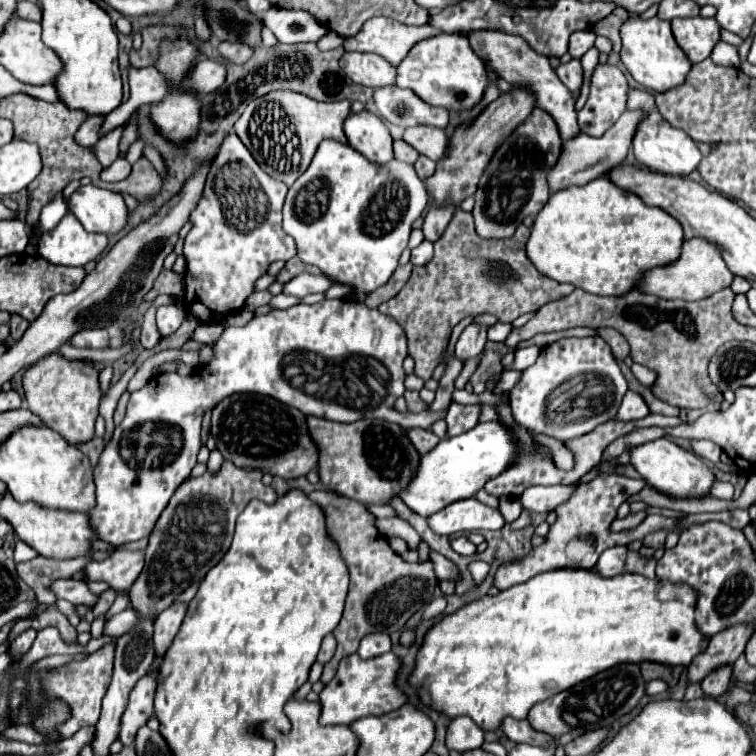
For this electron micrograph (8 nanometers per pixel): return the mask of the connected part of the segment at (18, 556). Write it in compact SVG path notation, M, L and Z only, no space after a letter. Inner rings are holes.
M16 539L16 547L14 547L14 561L16 561L16 563L30 561L30 559L34 559L36 555L38 555L38 553L36 553L32 547L28 547L24 541Z

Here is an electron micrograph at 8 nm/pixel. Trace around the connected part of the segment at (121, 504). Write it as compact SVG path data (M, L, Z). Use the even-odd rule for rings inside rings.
M324 299L320 303L314 303L314 305L294 305L290 309L284 309L284 311L270 311L266 315L258 315L254 317L252 321L248 321L244 327L228 327L224 329L224 333L220 335L220 339L212 345L212 351L214 351L214 357L210 363L198 367L194 373L182 377L178 373L160 373L160 375L154 375L142 389L134 391L130 395L130 401L128 401L128 409L126 409L126 417L124 421L114 429L114 435L110 439L110 443L106 445L106 449L102 451L100 455L100 461L98 465L94 467L94 483L96 483L96 507L92 511L88 511L94 527L98 527L98 537L110 545L122 545L122 543L130 543L130 541L140 541L144 537L148 537L152 533L152 527L154 523L158 521L160 513L164 511L164 507L168 505L172 493L176 491L176 487L190 477L190 471L192 467L196 465L196 455L198 455L198 449L202 445L200 441L200 433L202 433L202 415L206 411L212 411L222 399L226 399L228 395L234 395L234 393L260 393L260 395L268 395L268 397L274 397L274 399L280 399L282 403L288 403L290 407L296 407L300 411L304 411L304 415L314 415L314 417L322 417L322 419L330 419L330 421L340 421L340 423L354 423L358 419L384 419L384 421L390 421L390 423L398 423L400 427L408 429L408 427L422 427L422 429L428 429L434 421L446 417L446 413L398 413L394 409L394 401L404 395L404 379L406 379L406 373L402 369L402 361L404 357L408 355L408 347L406 347L406 333L404 329L394 321L390 319L388 315L382 315L378 309L370 309L366 307L364 303L352 303L348 299ZM158 421L166 423L166 425L172 425L172 431L162 431L158 429Z

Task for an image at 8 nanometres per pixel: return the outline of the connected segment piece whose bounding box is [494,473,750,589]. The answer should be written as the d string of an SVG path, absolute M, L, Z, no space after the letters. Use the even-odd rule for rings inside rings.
M610 473L610 475L598 475L594 477L590 483L582 483L576 487L576 491L572 493L572 497L562 503L560 507L556 507L556 513L558 513L558 519L556 523L550 527L550 533L546 535L546 543L540 545L540 547L534 547L530 551L528 557L524 557L522 561L518 563L506 563L504 567L498 569L496 573L496 587L498 589L508 589L516 583L524 583L528 581L530 577L538 575L538 573L544 573L544 571L552 571L552 569L560 569L560 567L582 567L582 569L588 569L596 563L596 559L600 557L602 551L610 549L610 547L616 547L616 545L628 545L632 541L640 541L644 539L648 533L654 533L654 531L684 531L688 529L690 525L696 525L696 523L706 523L706 521L722 521L734 529L744 529L746 525L750 525L750 515L748 511L744 509L734 509L734 511L724 511L724 513L696 513L696 515L684 515L684 517L678 517L678 519L672 519L672 517L646 517L636 529L630 529L630 531L622 531L622 533L610 533L610 523L612 519L616 519L616 510L618 507L627 500L627 498L633 494L639 493L646 482L642 479L630 480L630 477L625 475L618 475L618 473ZM618 481L630 481L629 487L623 488L618 485Z

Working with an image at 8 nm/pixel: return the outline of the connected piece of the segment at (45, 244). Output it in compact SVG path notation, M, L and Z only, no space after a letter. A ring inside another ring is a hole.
M66 215L56 229L42 235L38 241L38 253L56 265L82 267L96 261L106 249L108 237L100 233L88 233L74 215Z

